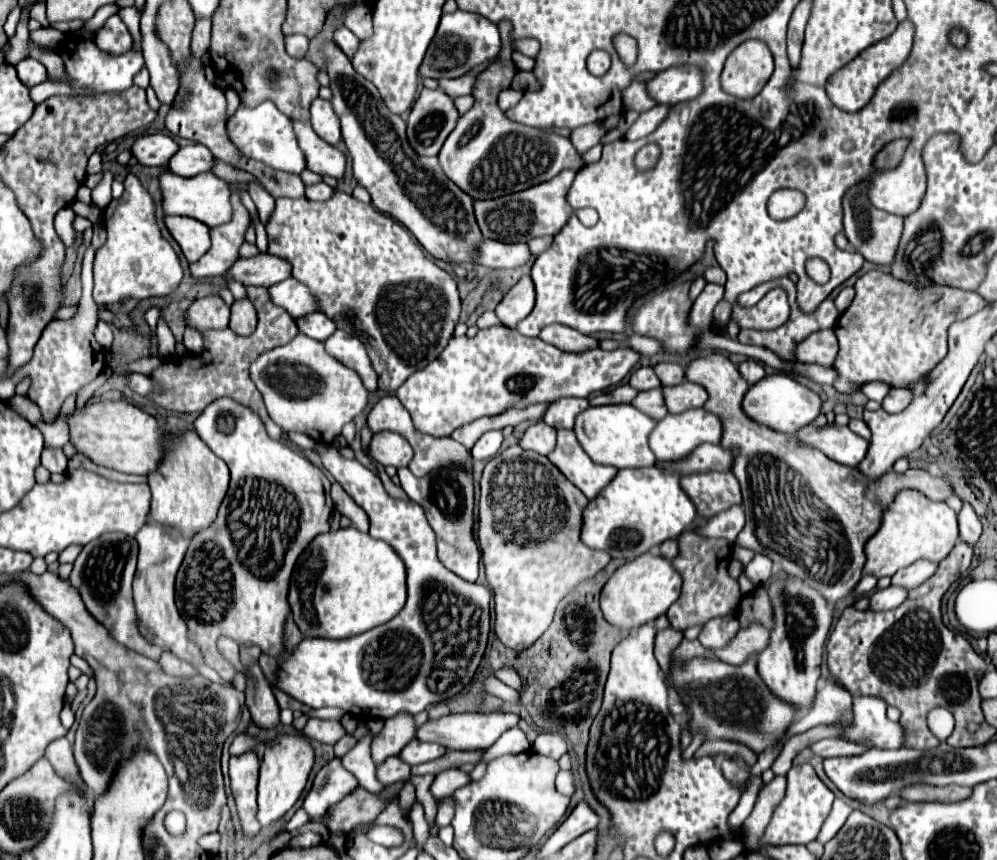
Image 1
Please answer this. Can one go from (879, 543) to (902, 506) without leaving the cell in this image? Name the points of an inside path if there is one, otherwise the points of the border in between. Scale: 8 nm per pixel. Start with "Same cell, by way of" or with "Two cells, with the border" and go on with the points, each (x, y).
Same cell, by way of (893, 534)

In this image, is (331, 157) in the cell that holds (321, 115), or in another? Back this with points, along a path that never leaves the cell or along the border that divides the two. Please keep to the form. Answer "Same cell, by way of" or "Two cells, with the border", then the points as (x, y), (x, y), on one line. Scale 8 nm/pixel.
Two cells, with the border (310, 122), (314, 132), (322, 140), (336, 145)

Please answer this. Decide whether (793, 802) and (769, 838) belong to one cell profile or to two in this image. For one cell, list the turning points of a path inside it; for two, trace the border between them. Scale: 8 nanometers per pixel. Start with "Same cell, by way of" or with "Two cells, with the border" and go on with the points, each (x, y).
Same cell, by way of (784, 823)

